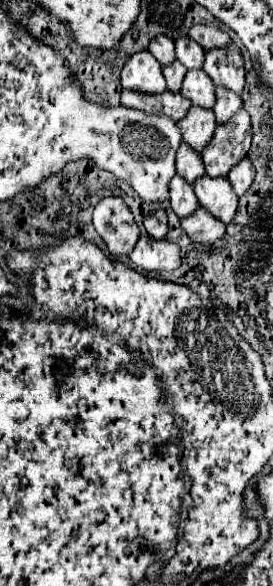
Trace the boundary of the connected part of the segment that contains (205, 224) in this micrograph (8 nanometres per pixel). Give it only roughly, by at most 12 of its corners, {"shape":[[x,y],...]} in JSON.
{"shape":[[203,208],[183,218],[181,228],[193,242],[211,244],[225,226]]}

